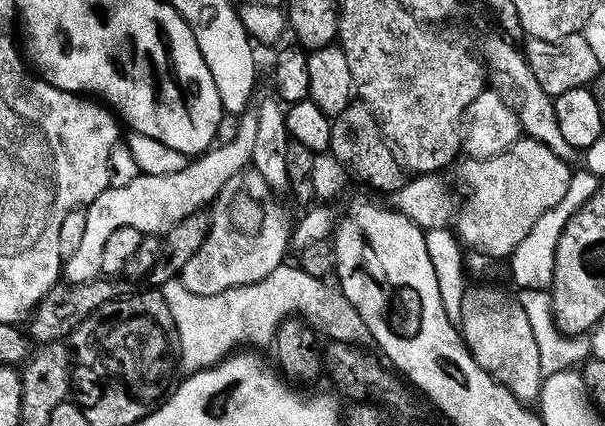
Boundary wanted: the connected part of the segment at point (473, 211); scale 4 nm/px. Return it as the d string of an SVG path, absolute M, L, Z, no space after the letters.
M521 136L498 156L465 157L463 161L459 163L460 178L468 185L468 199L455 215L454 230L465 247L472 246L468 248L487 254L492 260L507 259L526 240L526 232L534 228L542 212L554 208L566 196L574 173L565 159L527 136Z

